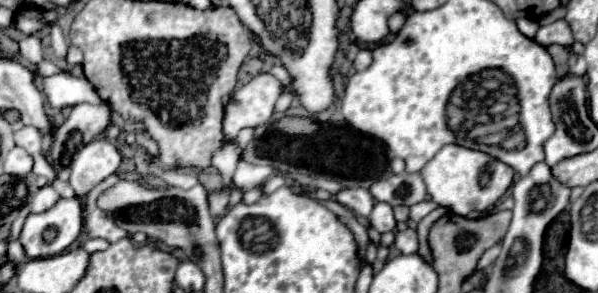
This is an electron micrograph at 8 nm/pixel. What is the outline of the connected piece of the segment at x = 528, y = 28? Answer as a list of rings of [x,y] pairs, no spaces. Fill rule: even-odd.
[[[519,19],[517,21],[517,27],[519,27],[519,31],[525,35],[525,37],[535,37],[535,33],[537,33],[537,29],[539,29],[539,25],[535,23],[535,21],[531,21],[531,19]]]

